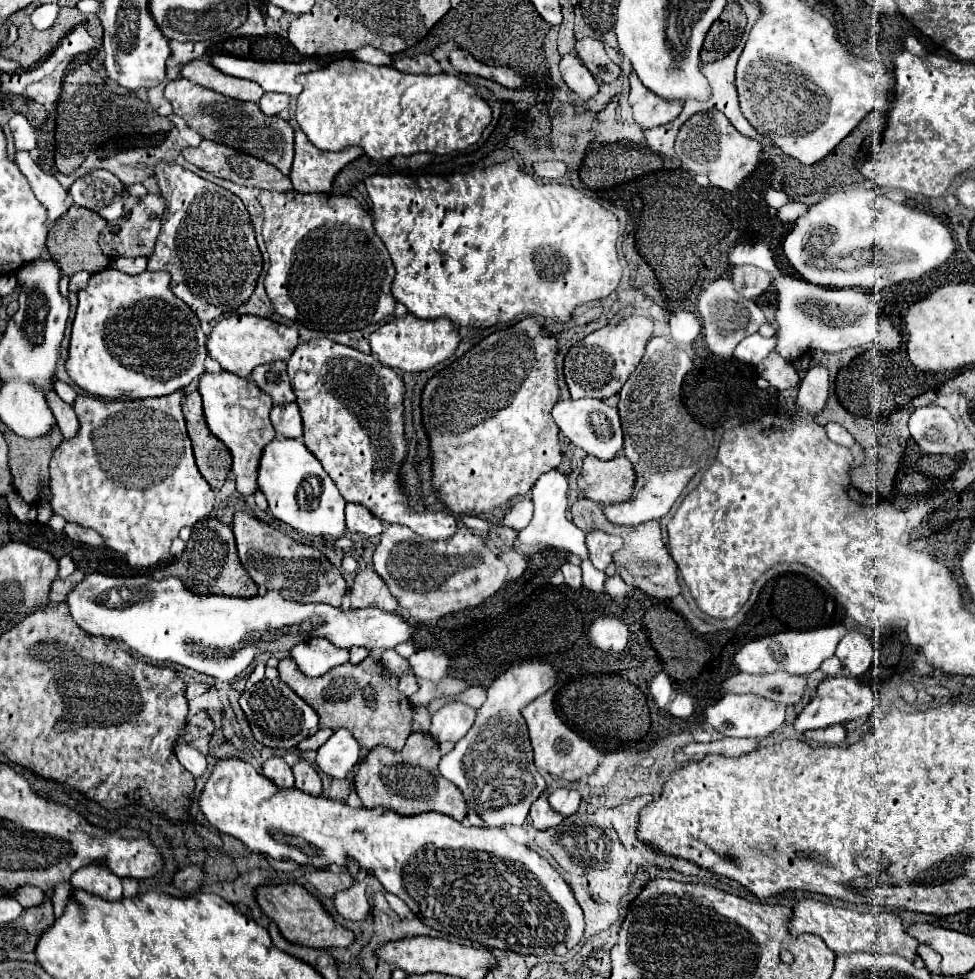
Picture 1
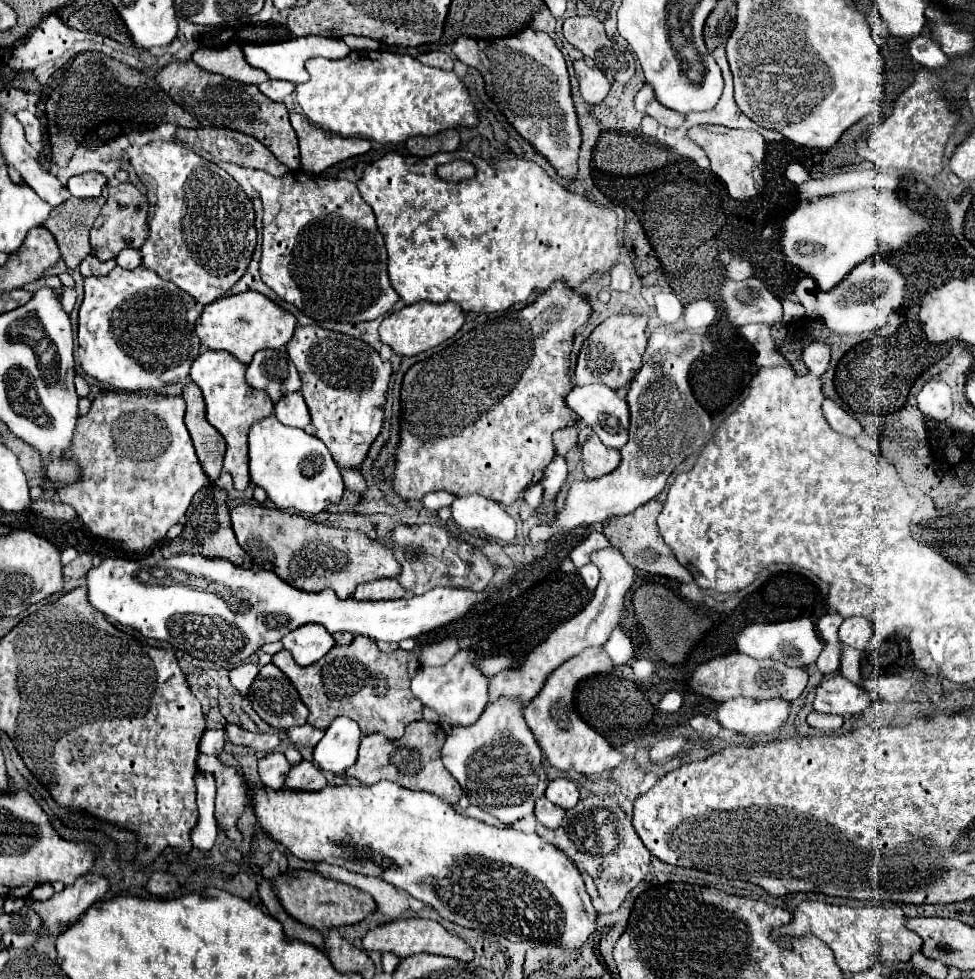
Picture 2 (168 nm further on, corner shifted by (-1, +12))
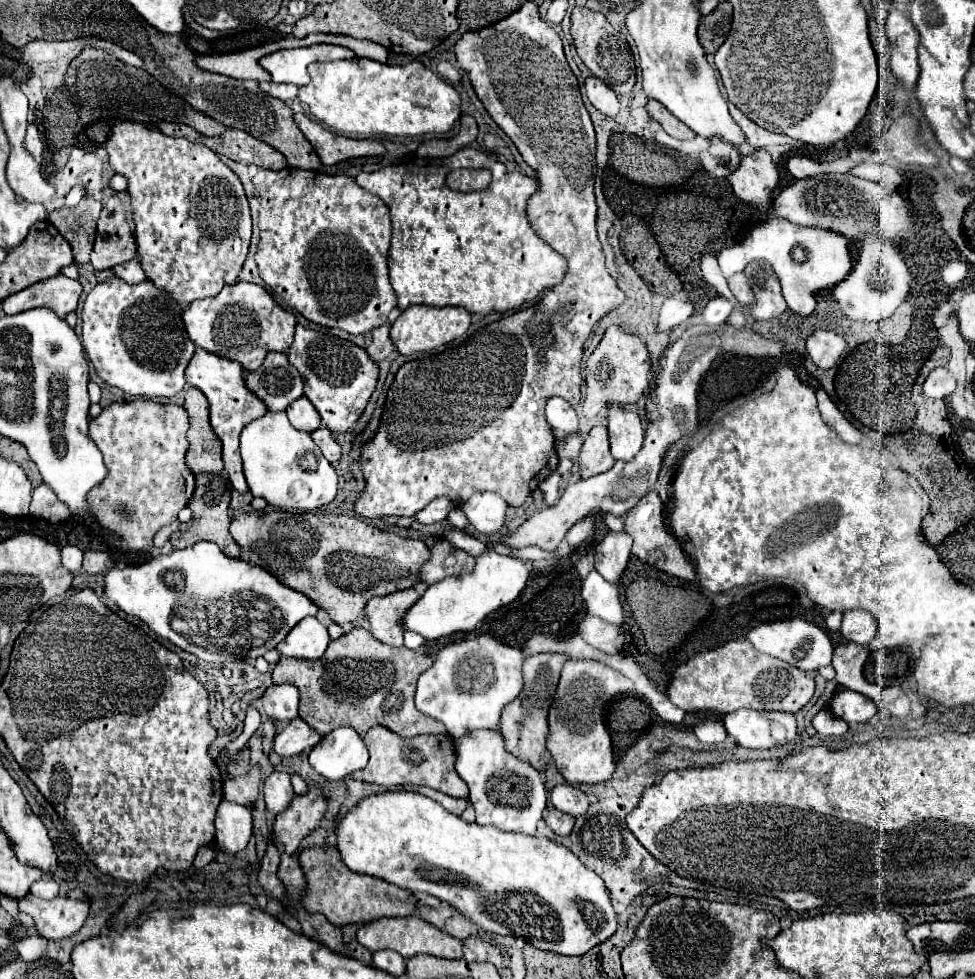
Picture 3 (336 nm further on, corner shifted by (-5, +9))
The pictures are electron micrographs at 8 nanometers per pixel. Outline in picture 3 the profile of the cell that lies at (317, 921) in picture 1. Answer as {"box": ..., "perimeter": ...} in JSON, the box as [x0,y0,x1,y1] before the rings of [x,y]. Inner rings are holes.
{"box":[299,847,417,927],"perimeter":[[[335,847],[329,849],[305,849],[299,857],[305,857],[305,879],[307,887],[301,895],[301,905],[307,913],[321,913],[329,923],[343,927],[351,923],[371,923],[379,917],[403,917],[411,915],[417,907],[409,891],[399,889],[381,879],[349,871]]]}

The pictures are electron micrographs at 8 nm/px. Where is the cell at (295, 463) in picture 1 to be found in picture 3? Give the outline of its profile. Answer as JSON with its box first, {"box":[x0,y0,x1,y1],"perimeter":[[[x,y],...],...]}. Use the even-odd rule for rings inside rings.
{"box":[241,411,339,511],"perimeter":[[[269,411],[243,429],[241,457],[249,491],[255,497],[267,499],[267,503],[273,507],[313,511],[331,503],[337,495],[339,475],[335,473],[333,465],[323,457],[311,435],[297,431],[289,423],[285,411]]]}

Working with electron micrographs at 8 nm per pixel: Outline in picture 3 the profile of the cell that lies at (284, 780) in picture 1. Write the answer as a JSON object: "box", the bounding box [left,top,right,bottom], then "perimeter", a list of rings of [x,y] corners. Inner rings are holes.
{"box":[263,771,293,815],"perimeter":[[[273,771],[263,783],[263,795],[265,795],[267,809],[275,815],[281,813],[293,799],[293,787],[289,781],[289,773]]]}

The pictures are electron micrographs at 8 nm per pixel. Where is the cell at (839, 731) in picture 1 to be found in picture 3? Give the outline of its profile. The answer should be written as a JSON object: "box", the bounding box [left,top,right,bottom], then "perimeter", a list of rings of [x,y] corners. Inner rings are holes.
{"box":[813,711,847,737],"perimeter":[[[819,711],[815,717],[813,717],[813,727],[819,735],[825,735],[825,737],[833,737],[833,735],[845,735],[847,733],[847,723],[835,715],[831,715],[829,711]]]}

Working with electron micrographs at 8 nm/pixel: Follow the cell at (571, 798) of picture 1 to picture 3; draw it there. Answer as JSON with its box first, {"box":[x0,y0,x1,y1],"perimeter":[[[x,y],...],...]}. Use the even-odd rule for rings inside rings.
{"box":[549,783,589,817],"perimeter":[[[569,783],[555,785],[549,799],[559,811],[563,811],[567,815],[573,815],[573,817],[583,815],[589,807],[589,801],[587,801],[585,793],[581,789],[577,789],[575,785],[569,785]]]}

